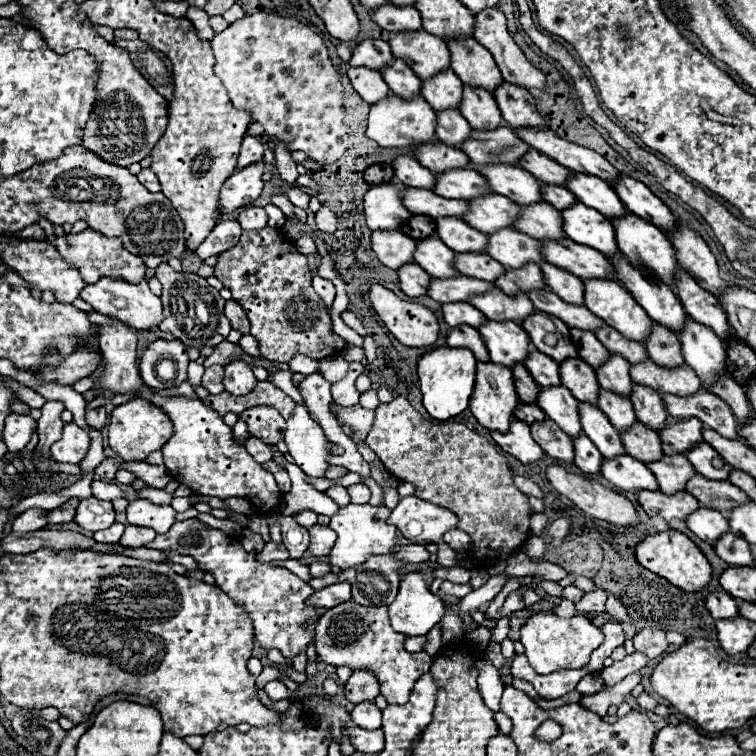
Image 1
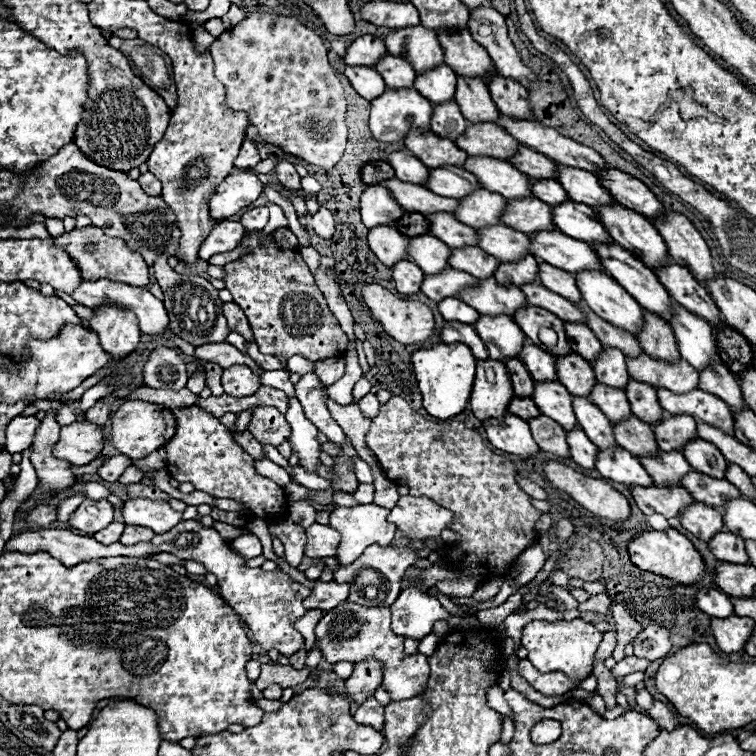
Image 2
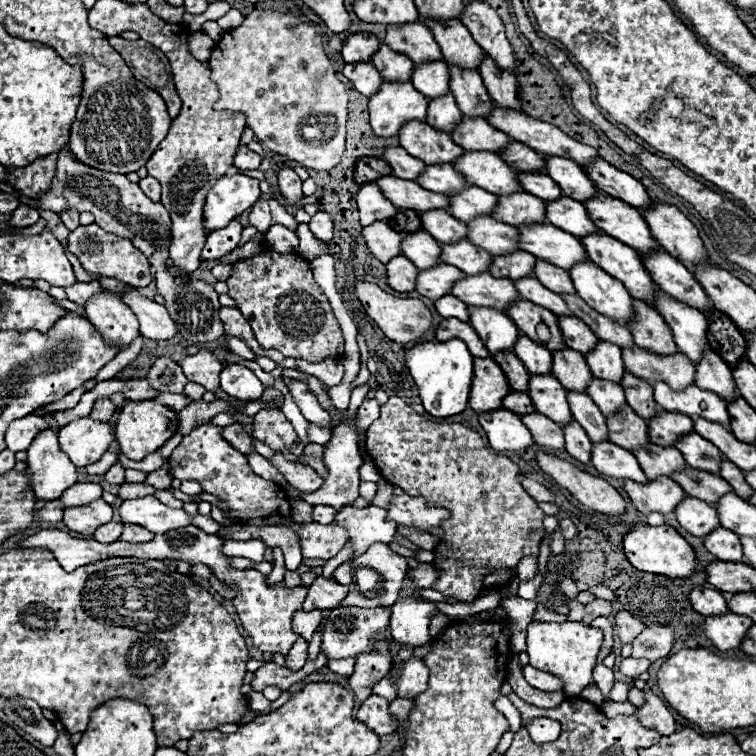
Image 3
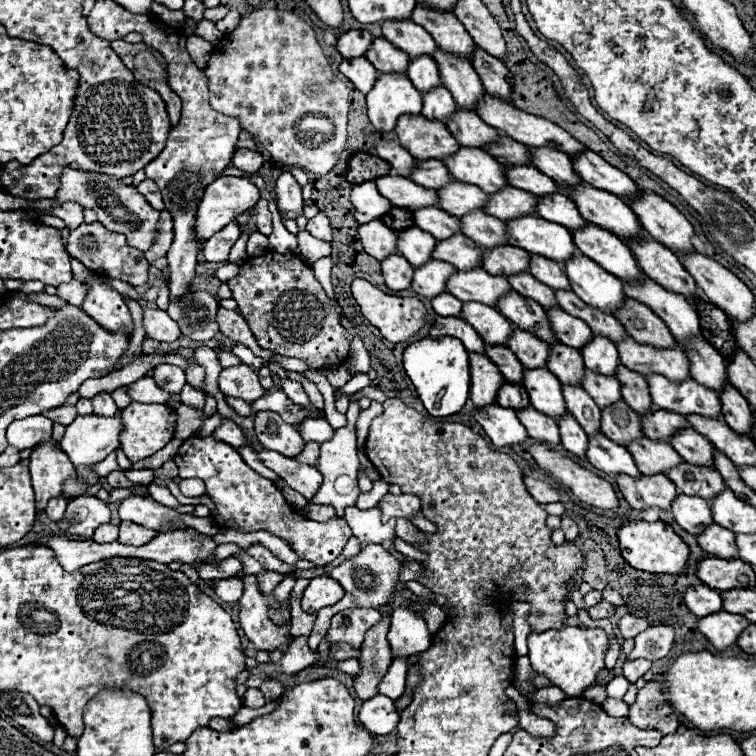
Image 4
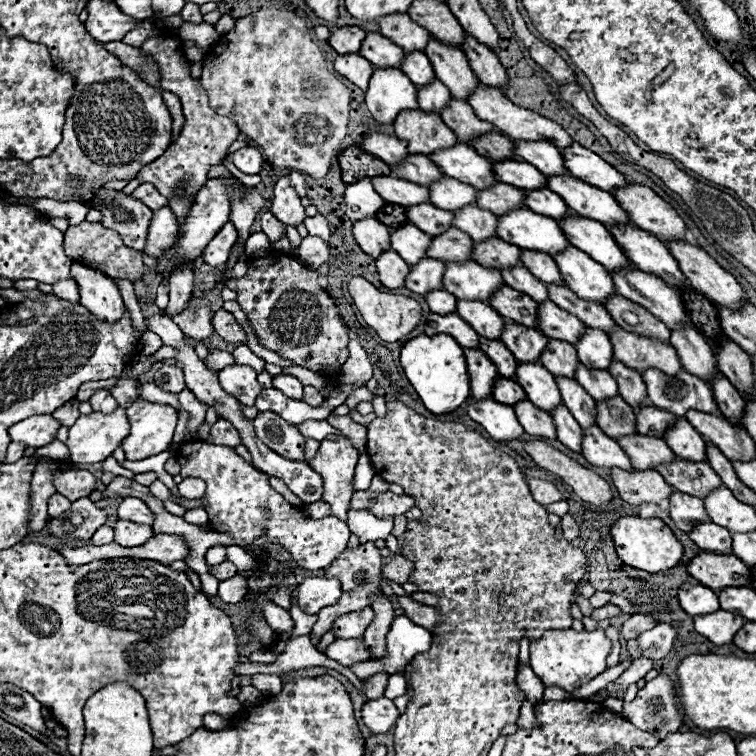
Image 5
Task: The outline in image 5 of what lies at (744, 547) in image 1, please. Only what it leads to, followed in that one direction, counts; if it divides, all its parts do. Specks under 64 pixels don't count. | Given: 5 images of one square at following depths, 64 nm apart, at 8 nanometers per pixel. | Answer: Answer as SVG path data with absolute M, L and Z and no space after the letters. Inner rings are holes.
M714 522L696 524L690 532L690 538L700 550L720 552L720 554L730 554L730 550L732 550L732 534L728 530L716 526Z

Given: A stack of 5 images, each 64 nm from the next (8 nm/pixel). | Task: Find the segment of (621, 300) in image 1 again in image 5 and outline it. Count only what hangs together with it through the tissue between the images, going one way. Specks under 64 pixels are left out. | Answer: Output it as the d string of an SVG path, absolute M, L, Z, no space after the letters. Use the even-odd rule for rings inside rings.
M568 246L568 250L554 254L554 262L558 264L564 284L584 300L604 304L604 300L616 292L606 268L598 262L592 262L588 254L576 250L574 246Z

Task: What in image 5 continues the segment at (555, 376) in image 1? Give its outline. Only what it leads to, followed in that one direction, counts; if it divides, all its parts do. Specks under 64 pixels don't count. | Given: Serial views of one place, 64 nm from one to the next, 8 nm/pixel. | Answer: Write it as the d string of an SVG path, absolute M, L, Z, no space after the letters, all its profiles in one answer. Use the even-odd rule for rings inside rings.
M506 322L500 340L506 344L506 348L514 354L516 360L520 362L538 362L548 338L534 328L516 324L516 322Z

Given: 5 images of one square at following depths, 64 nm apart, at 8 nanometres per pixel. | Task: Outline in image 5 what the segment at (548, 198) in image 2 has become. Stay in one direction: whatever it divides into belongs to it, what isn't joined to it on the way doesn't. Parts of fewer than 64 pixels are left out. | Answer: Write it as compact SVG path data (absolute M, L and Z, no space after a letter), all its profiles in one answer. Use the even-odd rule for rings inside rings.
M518 160L492 162L492 172L498 182L512 184L516 188L524 190L544 188L544 174L540 174L534 166L528 166L528 162L518 162Z

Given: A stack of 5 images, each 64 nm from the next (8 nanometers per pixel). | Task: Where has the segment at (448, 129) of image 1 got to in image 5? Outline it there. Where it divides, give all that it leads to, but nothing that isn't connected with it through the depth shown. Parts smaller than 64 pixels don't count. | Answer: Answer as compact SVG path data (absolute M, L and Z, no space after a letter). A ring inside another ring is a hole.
M432 80L430 84L418 88L418 104L424 112L440 112L450 102L450 98L450 90L440 80Z

